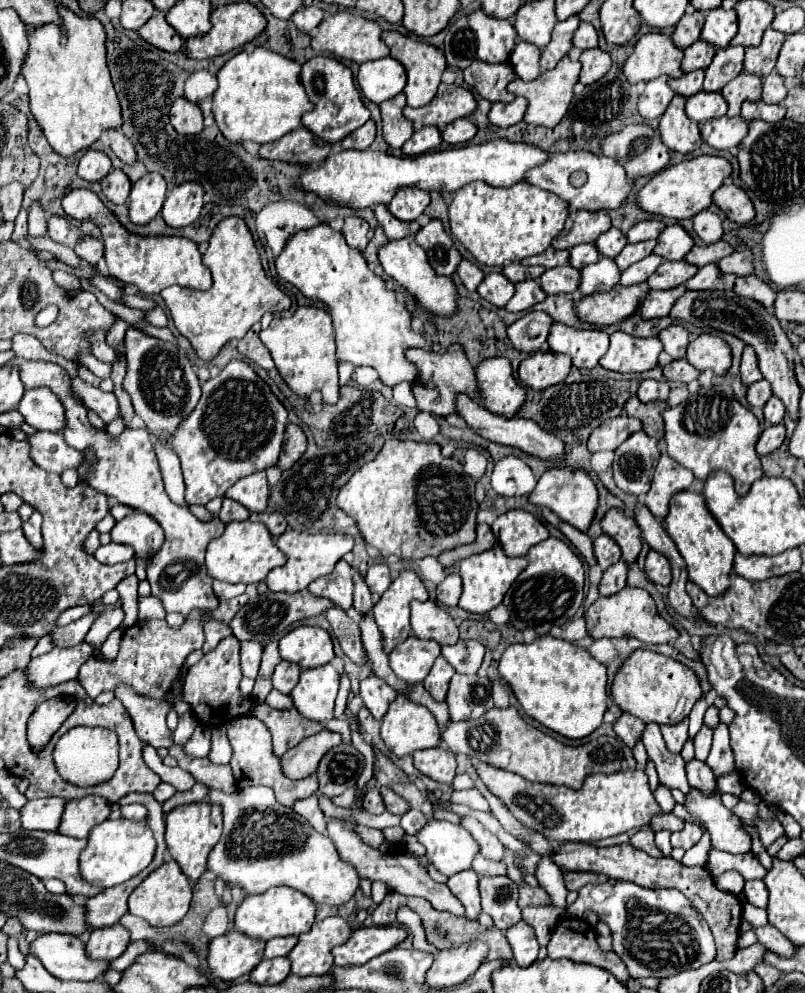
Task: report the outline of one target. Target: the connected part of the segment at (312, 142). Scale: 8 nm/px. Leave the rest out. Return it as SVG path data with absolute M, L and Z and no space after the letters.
M304 126L288 132L276 142L262 144L258 148L258 156L264 160L280 160L280 162L304 162L304 164L314 164L322 162L328 154L332 152L332 146L318 140L310 130Z

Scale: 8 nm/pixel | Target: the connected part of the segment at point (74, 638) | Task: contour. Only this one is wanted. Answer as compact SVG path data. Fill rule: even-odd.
M86 614L86 616L82 616L80 620L64 626L64 628L54 628L54 630L50 632L54 646L56 646L56 648L70 648L70 646L80 644L80 642L84 640L84 636L88 634L88 630L90 630L92 622L96 620L96 616L98 616L98 614Z

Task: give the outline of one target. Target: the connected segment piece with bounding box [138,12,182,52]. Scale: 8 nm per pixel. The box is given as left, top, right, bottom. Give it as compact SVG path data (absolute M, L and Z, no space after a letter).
M158 12L156 16L152 16L140 30L138 30L138 36L142 40L146 40L148 44L164 50L164 52L178 52L180 46L182 46L182 38L180 34L166 24L164 20L164 14Z

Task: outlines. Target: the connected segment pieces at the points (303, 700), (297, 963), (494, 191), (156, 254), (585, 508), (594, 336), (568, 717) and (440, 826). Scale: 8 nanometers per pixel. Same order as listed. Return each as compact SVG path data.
M324 664L320 668L304 670L300 674L300 682L290 692L296 710L316 722L326 722L334 718L334 700L338 694L340 674L332 664Z
M340 916L334 918L326 918L322 922L314 922L314 926L304 932L304 936L300 936L300 944L296 944L296 948L288 954L290 962L292 962L292 972L296 976L322 976L326 972L330 972L332 968L332 948L344 944L352 934L352 926L342 920Z
M470 182L454 194L448 206L452 234L484 266L502 266L544 252L564 228L568 204L548 190L518 182L508 188L492 188L484 182Z
M72 190L62 198L62 208L68 216L76 220L90 220L94 222L104 240L104 258L110 268L110 276L120 280L122 284L134 284L140 294L152 296L160 294L164 288L178 284L194 290L208 290L212 286L210 270L202 264L202 256L198 252L198 246L188 238L176 238L176 236L152 236L142 238L136 234L130 234L124 230L124 226L116 220L116 216L102 204L102 200L90 192L90 190Z
M552 468L546 470L544 476L538 480L532 496L528 498L532 504L546 506L554 514L560 516L560 520L572 524L574 528L580 528L580 532L588 532L592 518L598 508L598 490L592 478L584 470L570 470L570 468Z
M554 324L548 336L550 350L572 356L576 368L594 368L608 350L608 334L604 330L576 330L564 324Z
M546 634L532 644L508 646L498 670L512 686L524 712L552 732L578 740L592 734L602 724L602 716L608 708L606 666L594 660L584 648Z
M430 820L416 834L418 842L426 846L426 858L446 876L454 876L472 866L480 846L468 830L460 824Z

